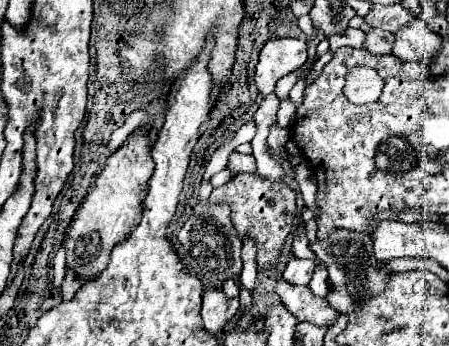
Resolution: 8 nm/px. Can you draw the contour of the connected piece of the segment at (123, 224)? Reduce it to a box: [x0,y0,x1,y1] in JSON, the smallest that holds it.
[65,132,153,280]

